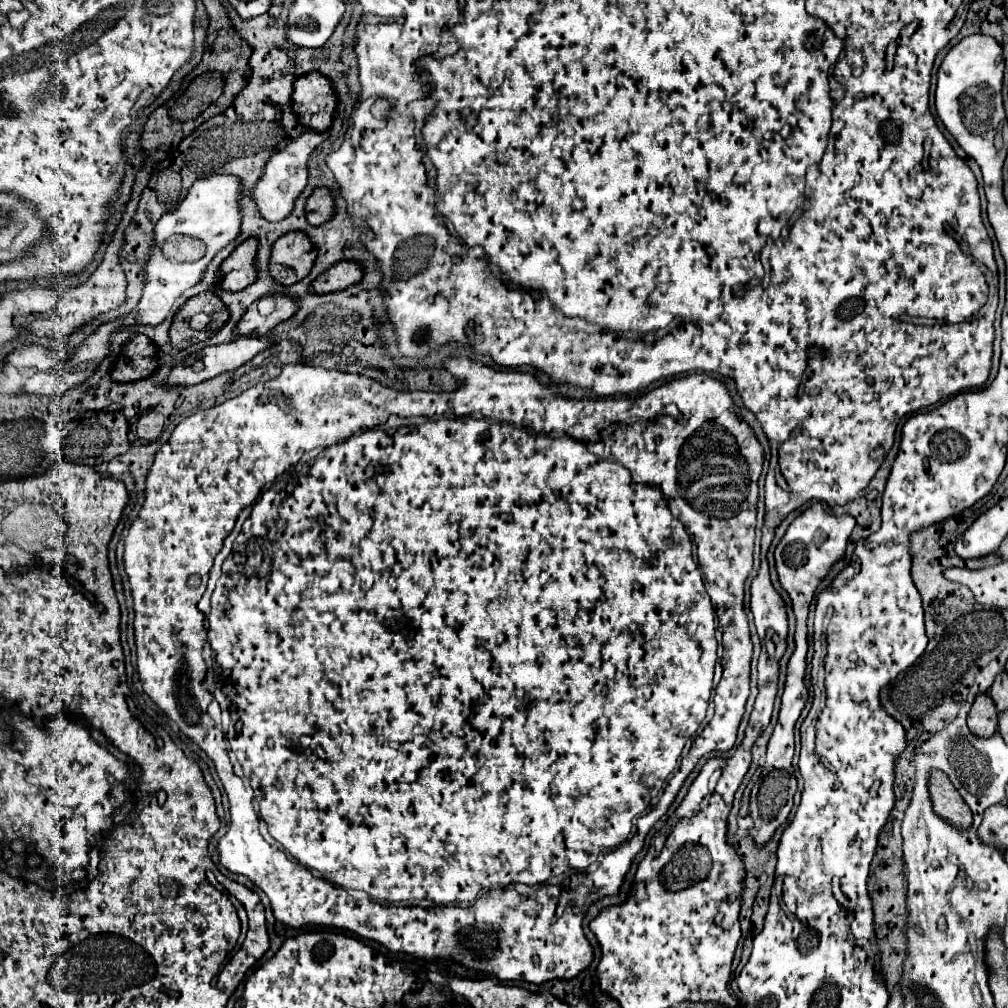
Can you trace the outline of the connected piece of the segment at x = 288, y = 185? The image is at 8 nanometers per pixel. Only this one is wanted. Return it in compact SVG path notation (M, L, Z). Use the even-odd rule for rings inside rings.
M306 131L298 139L294 139L292 143L288 143L282 151L274 153L268 159L262 177L256 181L256 185L252 189L252 199L254 199L260 215L266 221L280 221L280 219L284 219L292 211L294 199L306 187L306 179L308 179L308 167L306 167L306 163L308 163L308 157L314 151L314 147L318 147L324 139L326 139L324 133L320 135L320 133L314 133L314 131Z

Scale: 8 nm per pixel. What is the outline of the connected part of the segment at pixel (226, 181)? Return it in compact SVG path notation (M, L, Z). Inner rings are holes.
M210 175L204 179L196 179L190 187L188 195L178 203L178 209L168 209L154 227L156 245L152 253L160 253L158 245L174 235L190 235L198 237L206 243L206 255L194 263L186 263L186 273L190 277L190 283L198 283L202 277L202 271L206 263L232 239L240 233L240 209L238 209L238 193L240 193L240 181L234 175Z

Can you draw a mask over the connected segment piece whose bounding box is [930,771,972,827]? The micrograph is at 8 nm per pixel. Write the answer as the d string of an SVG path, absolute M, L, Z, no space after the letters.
M934 771L932 779L930 779L930 795L932 795L932 803L936 807L936 813L940 813L940 817L948 819L950 823L954 823L958 827L972 825L972 813L968 811L968 805L964 803L964 799L952 787L952 783L948 781L948 777L944 773Z

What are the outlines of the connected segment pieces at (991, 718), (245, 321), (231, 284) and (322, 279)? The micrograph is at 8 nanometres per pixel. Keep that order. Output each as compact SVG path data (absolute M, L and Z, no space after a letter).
M978 695L970 715L968 715L968 727L978 737L992 737L998 729L998 711L990 699L990 695Z
M266 295L248 307L236 325L236 337L264 337L272 327L296 313L294 299L286 295Z
M256 239L242 241L228 259L220 265L220 281L214 285L216 291L242 291L248 283L256 279L256 271L252 269L256 257Z
M344 261L340 265L330 267L320 277L316 277L310 283L310 291L316 295L324 295L324 293L332 293L332 291L340 291L344 287L350 287L352 283L356 283L360 279L362 279L362 269L352 261Z

